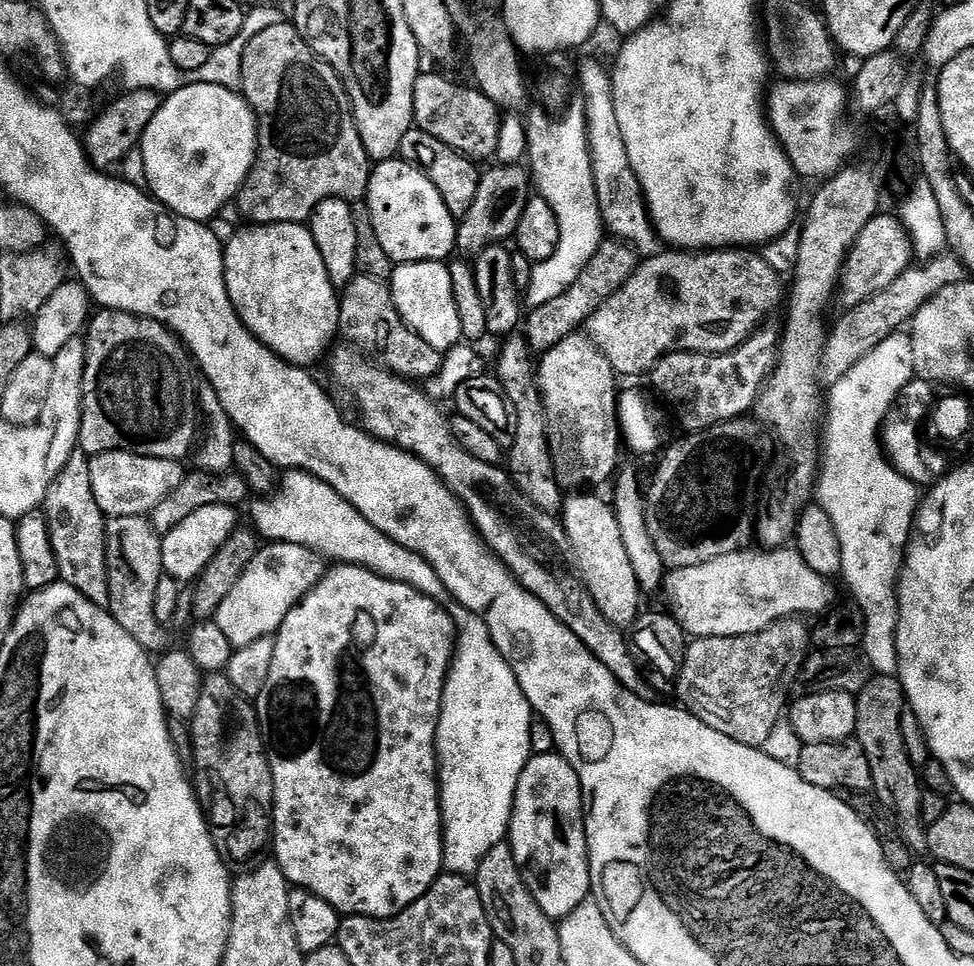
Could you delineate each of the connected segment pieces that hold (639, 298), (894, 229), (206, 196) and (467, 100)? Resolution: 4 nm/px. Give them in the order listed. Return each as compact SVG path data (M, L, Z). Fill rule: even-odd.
M748 248L709 249L696 255L686 250L664 251L668 252L649 260L641 259L624 284L587 320L587 339L601 352L617 377L651 373L666 350L707 352L710 356L733 352L765 323L764 315L780 300L780 276L757 251Z
M884 215L875 216L862 230L862 234L858 234L852 244L850 258L845 259L840 270L839 287L848 291L849 301L869 300L874 294L894 283L913 263L912 240L907 230L895 215Z
M215 82L209 84L188 84L185 83L177 90L171 93L161 103L160 109L154 114L154 118L146 127L144 127L143 135L138 141L138 152L140 150L140 160L144 163L144 176L148 186L147 191L151 197L167 211L173 215L178 216L184 220L198 221L200 223L207 223L214 217L227 203L230 204L236 196L239 195L245 181L248 179L249 173L252 171L256 163L256 149L259 147L259 133L258 133L258 116L251 106L242 98L237 91L224 88L222 85Z
M420 74L413 87L413 114L414 124L425 134L433 136L437 145L444 145L451 148L457 156L467 157L472 162L484 160L487 156L495 157L499 146L499 134L501 125L501 115L497 115L497 107L484 97L475 86L463 88L460 84L451 84L448 80L439 80L436 76L426 76Z

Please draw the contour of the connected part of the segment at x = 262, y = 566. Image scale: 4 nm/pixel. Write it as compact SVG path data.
M269 543L261 547L214 615L218 630L226 636L232 648L243 649L264 637L271 637L286 614L290 614L290 610L322 579L320 564L320 556L300 545Z

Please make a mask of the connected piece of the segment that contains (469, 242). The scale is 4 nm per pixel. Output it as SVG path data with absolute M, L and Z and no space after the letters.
M501 163L499 167L481 175L470 210L466 210L466 214L459 217L460 229L456 232L456 244L464 252L479 254L492 245L506 241L504 239L507 236L509 239L515 233L521 217L524 216L524 208L530 199L529 169L519 163Z

